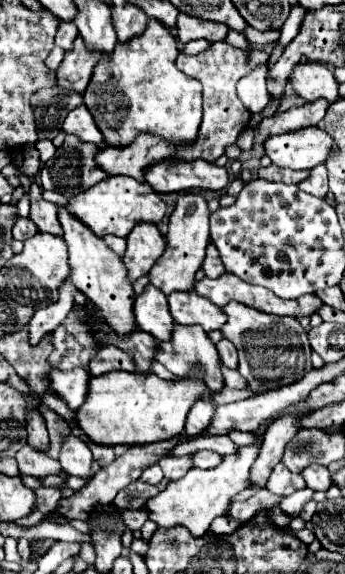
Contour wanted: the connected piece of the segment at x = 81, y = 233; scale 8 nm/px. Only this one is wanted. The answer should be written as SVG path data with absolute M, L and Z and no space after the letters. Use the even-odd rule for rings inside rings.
M59 205L59 223L65 231L65 243L69 249L69 265L71 265L71 281L73 285L91 299L91 303L101 311L103 319L117 331L117 333L129 333L133 331L135 317L133 317L133 299L135 291L127 277L127 267L123 265L123 259L107 247L103 237L95 237L87 225L83 225L77 217L71 217L67 213L65 205Z

